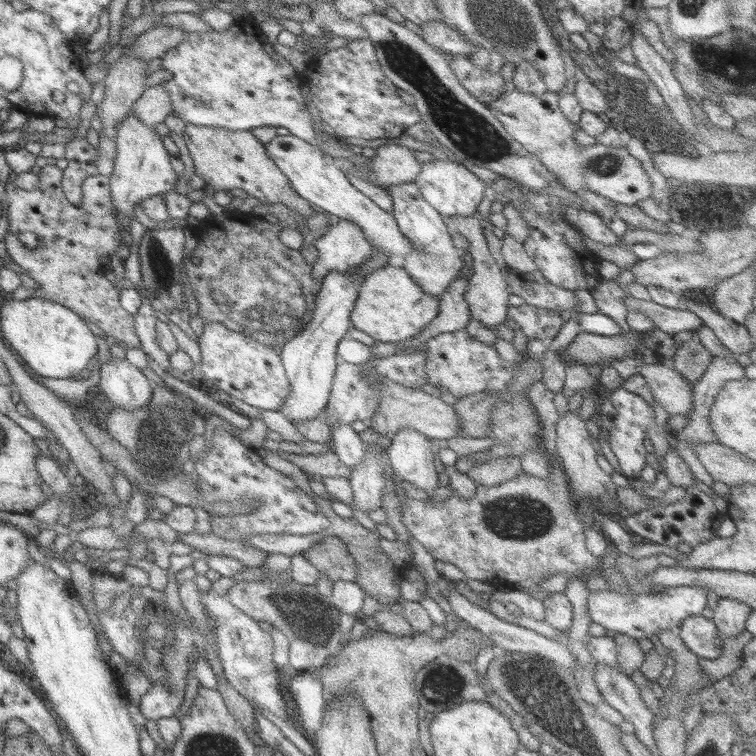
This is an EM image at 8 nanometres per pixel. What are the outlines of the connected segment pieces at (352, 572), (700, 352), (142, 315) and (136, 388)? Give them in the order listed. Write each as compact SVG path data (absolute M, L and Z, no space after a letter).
M326 533L325 537L302 554L319 572L329 580L356 582L356 564L346 546L337 537Z
M691 331L690 333L690 339L677 343L671 367L692 387L705 372L707 365L712 361L712 356L703 348L696 334Z
M139 293L142 298L141 304L137 312L133 315L133 324L138 343L144 354L147 354L155 364L159 364L160 368L165 371L170 370L170 362L168 355L155 340L154 324L158 321L155 316L155 303L151 296L151 301L145 299L142 293Z
M116 357L101 365L97 386L100 396L105 396L112 407L123 410L146 406L153 387L139 369Z

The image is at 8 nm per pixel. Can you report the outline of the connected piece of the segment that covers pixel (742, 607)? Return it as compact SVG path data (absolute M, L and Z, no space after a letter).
M717 600L717 606L710 619L717 630L717 638L722 641L723 638L735 638L737 634L741 634L745 630L744 623L751 611L747 604L737 600Z

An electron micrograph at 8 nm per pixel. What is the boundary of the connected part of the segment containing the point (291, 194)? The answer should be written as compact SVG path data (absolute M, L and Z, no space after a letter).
M185 125L182 138L193 162L195 176L201 178L205 185L209 185L214 191L239 189L247 196L255 198L257 204L264 206L281 204L300 218L307 218L312 214L313 210L309 203L295 194L295 190L290 188L287 178L265 156L263 146L249 131Z

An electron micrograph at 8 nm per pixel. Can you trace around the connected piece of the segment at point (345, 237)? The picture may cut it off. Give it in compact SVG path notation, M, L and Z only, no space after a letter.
M341 219L335 225L329 225L318 239L313 239L313 249L317 251L317 260L311 266L312 275L315 280L321 280L331 272L352 274L365 261L373 258L375 254L371 247L371 240L367 240L363 236L361 229L356 224Z

